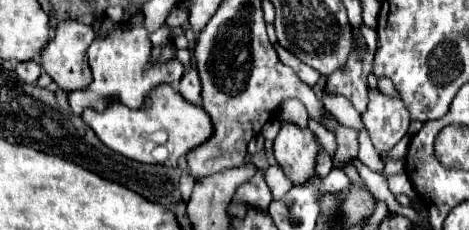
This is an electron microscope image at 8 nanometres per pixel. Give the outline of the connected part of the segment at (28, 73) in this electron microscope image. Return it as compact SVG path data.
M36 61L34 63L18 63L16 73L24 83L36 83L36 79L40 77L40 65Z

